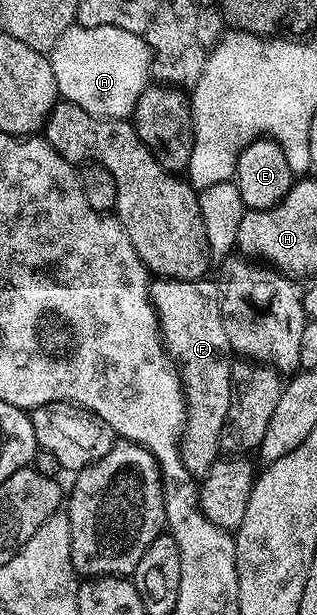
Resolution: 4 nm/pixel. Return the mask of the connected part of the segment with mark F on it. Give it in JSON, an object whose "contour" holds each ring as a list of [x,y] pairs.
{"contour":[[[213,279],[150,281],[150,300],[162,329],[162,343],[176,369],[186,400],[186,425],[179,443],[184,470],[204,478],[220,459],[220,430],[228,414],[232,349],[220,314],[218,286]]]}

